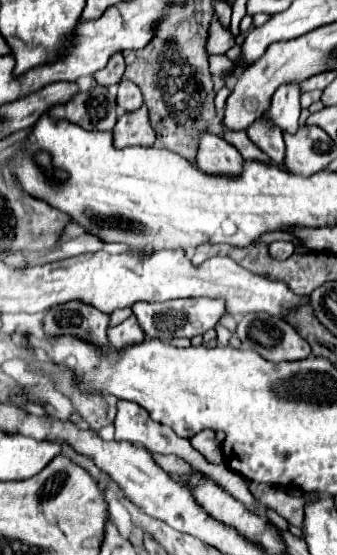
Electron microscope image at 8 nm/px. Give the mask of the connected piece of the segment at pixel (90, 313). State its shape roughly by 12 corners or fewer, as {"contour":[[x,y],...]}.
{"contour":[[85,302],[47,310],[47,336],[71,334],[107,346],[109,314]]}

